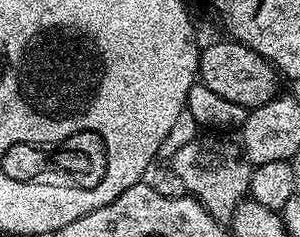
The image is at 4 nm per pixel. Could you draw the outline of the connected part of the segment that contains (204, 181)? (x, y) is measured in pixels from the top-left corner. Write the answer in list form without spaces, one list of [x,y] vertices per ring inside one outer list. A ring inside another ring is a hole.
[[[198,136],[191,144],[183,144],[171,159],[173,174],[181,181],[186,195],[197,199],[212,218],[229,220],[237,203],[248,195],[250,164],[236,141],[228,142],[225,136]]]

